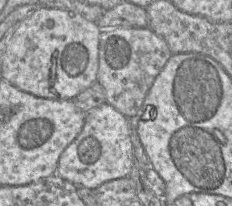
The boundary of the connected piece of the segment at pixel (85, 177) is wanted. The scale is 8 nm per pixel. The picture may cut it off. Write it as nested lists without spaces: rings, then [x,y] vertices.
[[[105,103],[86,113],[82,131],[60,156],[57,174],[75,186],[94,190],[105,182],[128,177],[133,160],[131,120]]]

